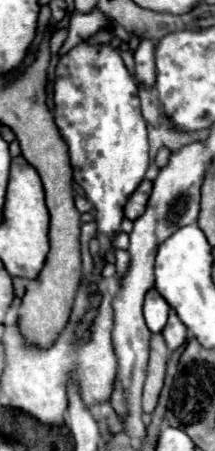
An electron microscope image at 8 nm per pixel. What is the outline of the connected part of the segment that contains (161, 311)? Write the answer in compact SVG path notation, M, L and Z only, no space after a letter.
M156 289L148 291L146 301L144 301L144 319L152 333L160 333L164 329L168 321L168 313L170 313L170 307L162 299L162 295Z

